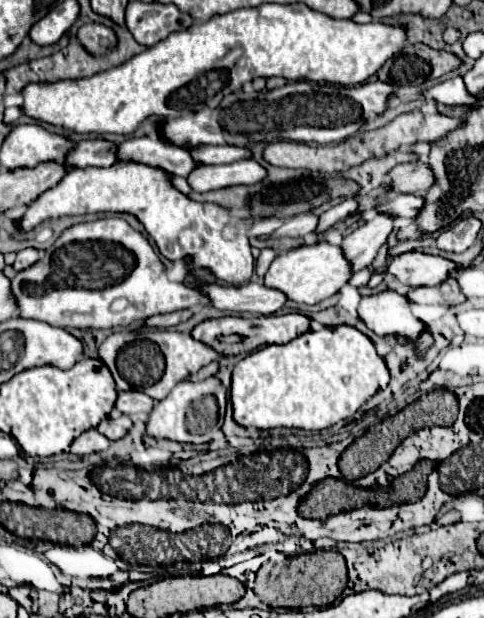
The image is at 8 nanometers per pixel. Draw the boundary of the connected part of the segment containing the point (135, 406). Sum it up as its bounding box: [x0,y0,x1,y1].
[116,390,154,430]

